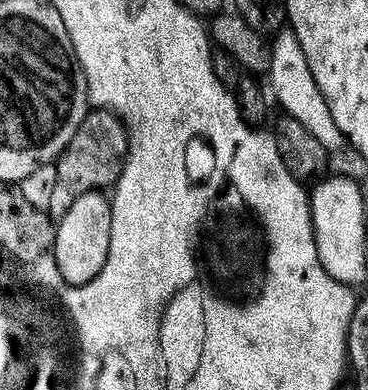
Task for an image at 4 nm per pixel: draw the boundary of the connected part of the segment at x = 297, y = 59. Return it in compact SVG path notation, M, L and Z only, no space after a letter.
M283 26L278 29L277 32L273 33L272 39L269 41L270 46L270 70L268 73L268 79L270 79L270 88L269 91L272 93L274 91L274 96L278 99L278 104L282 107L281 111L285 113L287 116L291 116L292 118L296 118L296 122L300 122L301 125L307 128L308 131L316 137L316 142L320 142L320 146L324 146L328 150L334 150L334 148L343 147L344 137L340 134L340 130L336 126L336 122L332 122L332 113L328 111L328 102L324 102L324 94L320 94L320 86L316 86L316 78L312 78L312 70L308 70L308 58L304 54L304 46L300 46L300 42L296 38L296 34L294 33L294 29L289 26Z

